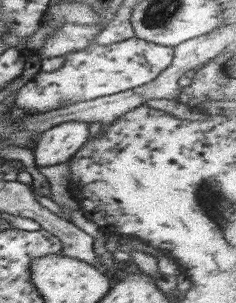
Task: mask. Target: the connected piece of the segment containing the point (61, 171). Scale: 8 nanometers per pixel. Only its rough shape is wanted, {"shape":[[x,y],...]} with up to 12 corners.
{"shape":[[67,163],[35,168],[49,183],[50,199],[63,220],[79,209],[69,188]]}

